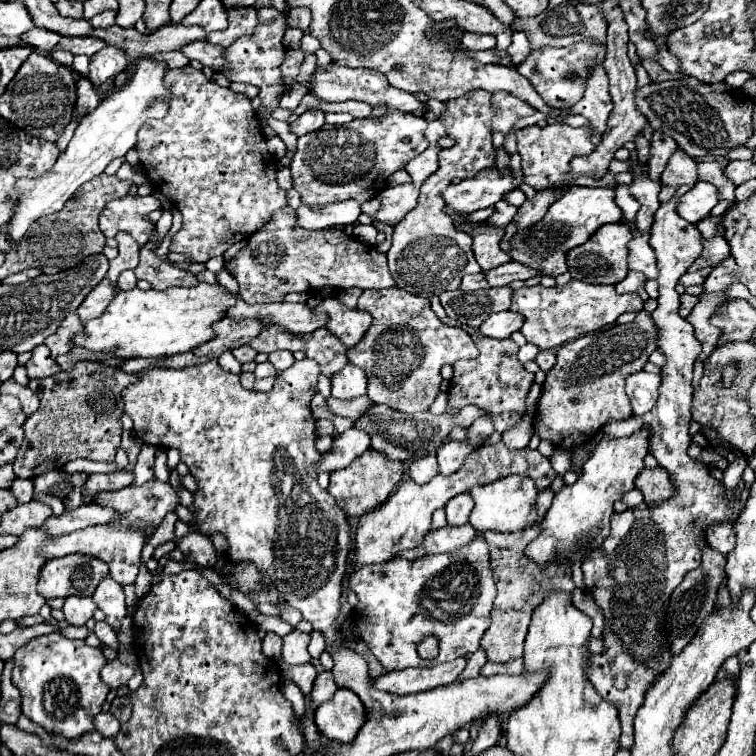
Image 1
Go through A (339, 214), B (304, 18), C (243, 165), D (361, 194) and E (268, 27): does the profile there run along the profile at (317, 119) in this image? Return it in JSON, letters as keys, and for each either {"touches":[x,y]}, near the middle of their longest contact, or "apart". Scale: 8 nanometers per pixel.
{"A":"apart","B":"apart","C":"apart","D":{"touches":[311,131]},"E":{"touches":[291,131]}}

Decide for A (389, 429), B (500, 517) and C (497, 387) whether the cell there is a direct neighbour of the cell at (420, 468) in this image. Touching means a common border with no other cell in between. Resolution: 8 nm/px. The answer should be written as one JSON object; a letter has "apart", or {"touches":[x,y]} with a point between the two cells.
{"A":{"touches":[423,456]},"B":"apart","C":"apart"}

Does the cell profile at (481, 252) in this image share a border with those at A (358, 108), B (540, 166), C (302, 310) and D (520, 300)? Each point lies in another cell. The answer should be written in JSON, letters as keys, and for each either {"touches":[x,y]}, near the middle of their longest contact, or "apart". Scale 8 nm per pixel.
{"A":"apart","B":"apart","C":"apart","D":"apart"}

